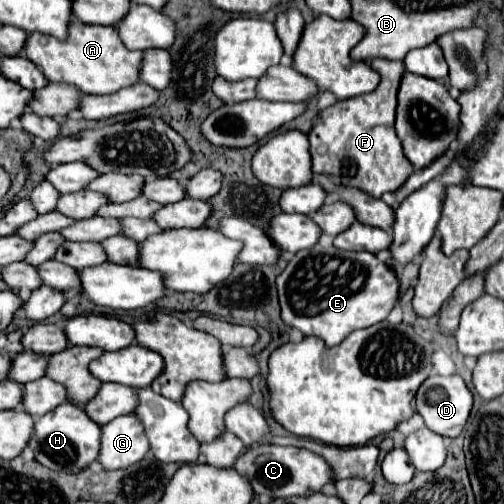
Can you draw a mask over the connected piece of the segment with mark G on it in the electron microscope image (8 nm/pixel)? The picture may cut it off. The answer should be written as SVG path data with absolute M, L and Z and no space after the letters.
M125 414L103 426L97 460L105 470L119 470L139 462L149 452L143 424L135 414Z

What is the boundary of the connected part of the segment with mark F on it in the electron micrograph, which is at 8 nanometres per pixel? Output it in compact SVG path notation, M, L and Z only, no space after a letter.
M377 58L371 62L371 68L381 76L379 86L369 94L339 100L321 110L319 122L309 132L309 142L313 172L333 174L343 186L353 186L371 194L373 198L381 198L385 192L395 192L407 180L413 166L407 162L401 140L393 128L403 62L387 62Z

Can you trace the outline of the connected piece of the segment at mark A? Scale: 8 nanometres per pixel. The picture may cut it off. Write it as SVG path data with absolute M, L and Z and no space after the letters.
M75 18L69 22L65 40L51 38L49 34L29 34L21 54L29 58L49 82L73 84L85 94L113 94L123 86L135 84L143 56L141 52L127 50L119 42L113 26L91 26Z

